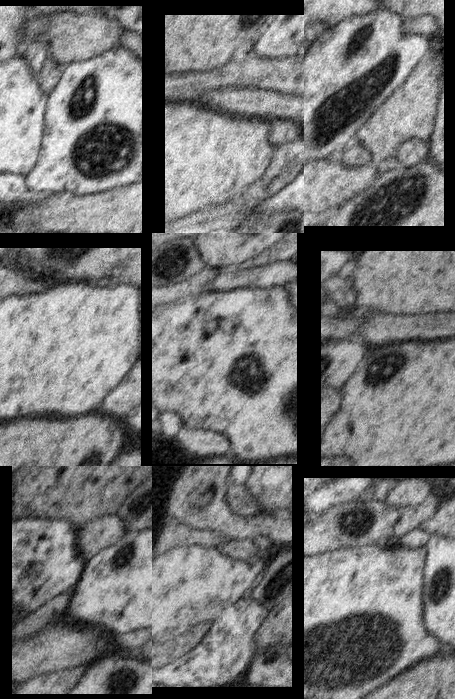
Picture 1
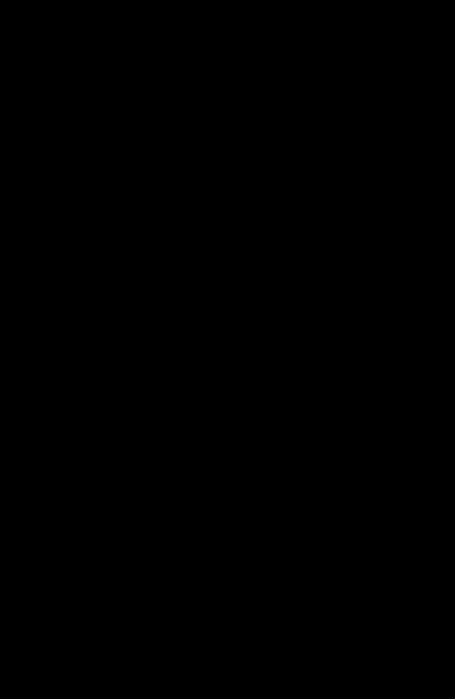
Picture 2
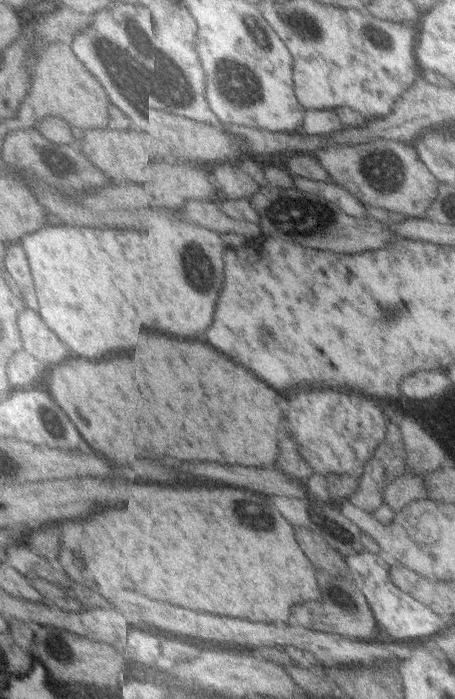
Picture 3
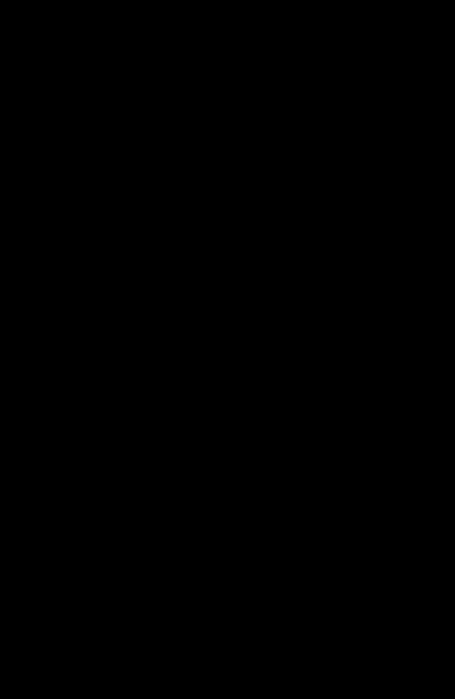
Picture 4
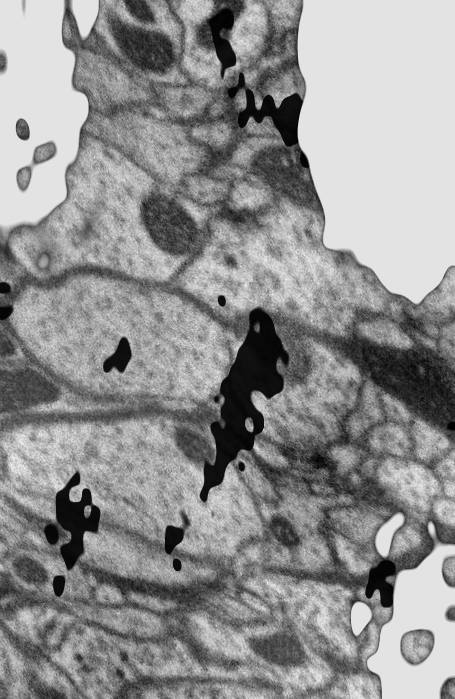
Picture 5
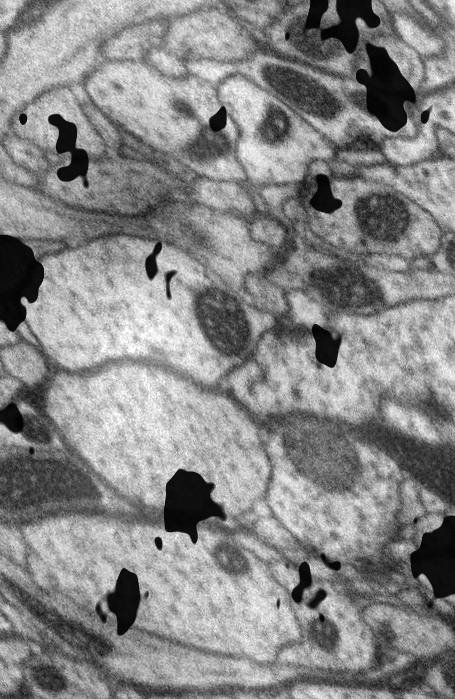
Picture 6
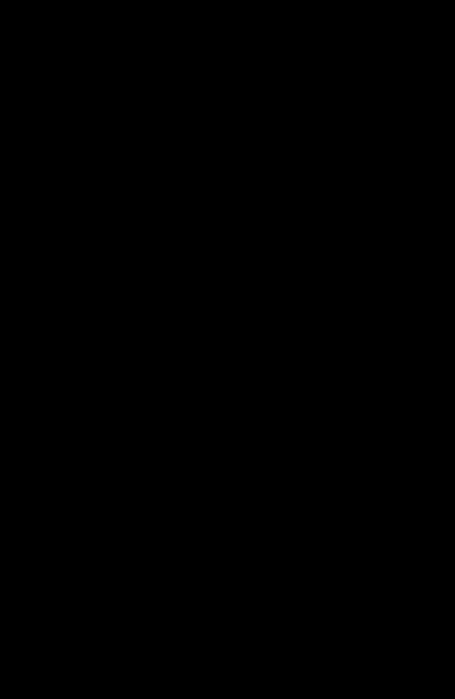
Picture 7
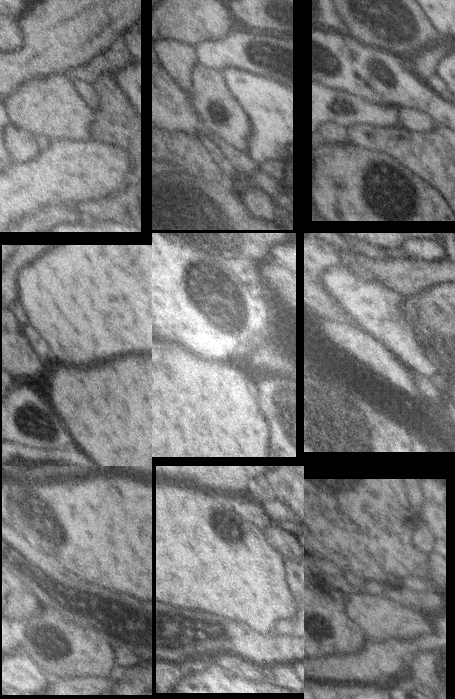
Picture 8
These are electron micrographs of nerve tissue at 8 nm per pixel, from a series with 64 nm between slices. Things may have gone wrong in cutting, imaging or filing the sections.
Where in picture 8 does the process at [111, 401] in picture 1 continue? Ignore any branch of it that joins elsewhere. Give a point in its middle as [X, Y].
[17, 355]

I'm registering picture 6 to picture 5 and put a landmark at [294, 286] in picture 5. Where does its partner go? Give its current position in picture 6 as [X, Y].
[331, 394]

